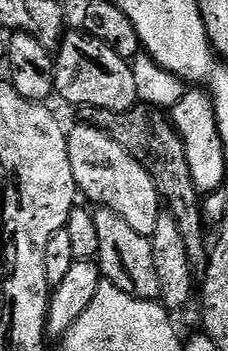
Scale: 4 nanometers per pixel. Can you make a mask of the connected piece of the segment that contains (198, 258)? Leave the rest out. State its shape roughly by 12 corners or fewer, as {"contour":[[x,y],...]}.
{"contour":[[96,107],[96,126],[152,175],[191,266],[208,260],[186,144],[161,108]]}

